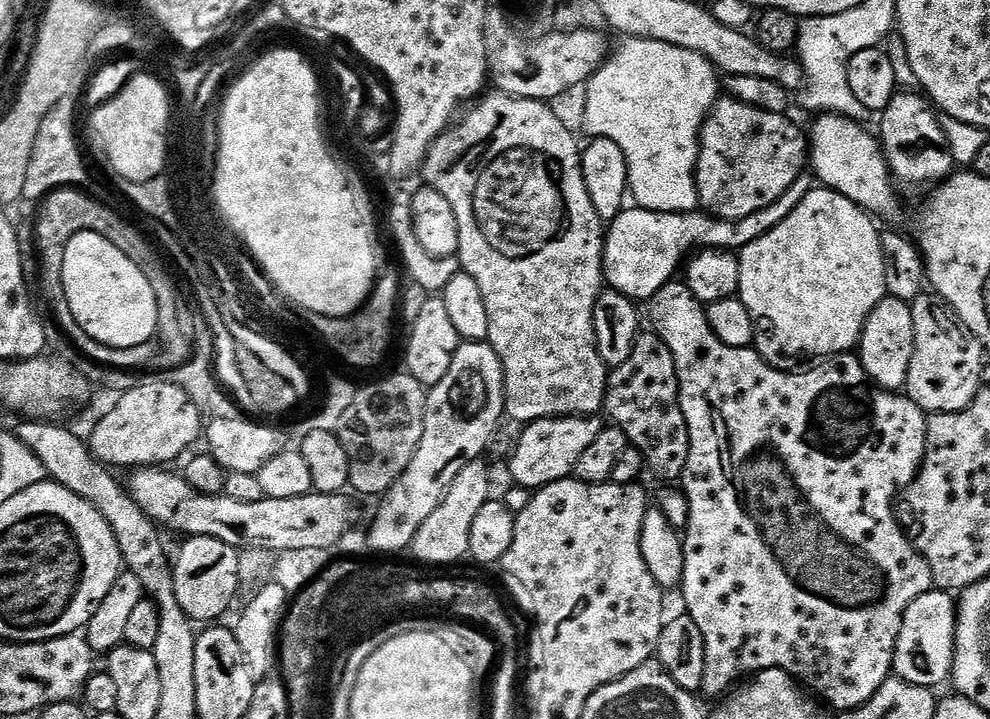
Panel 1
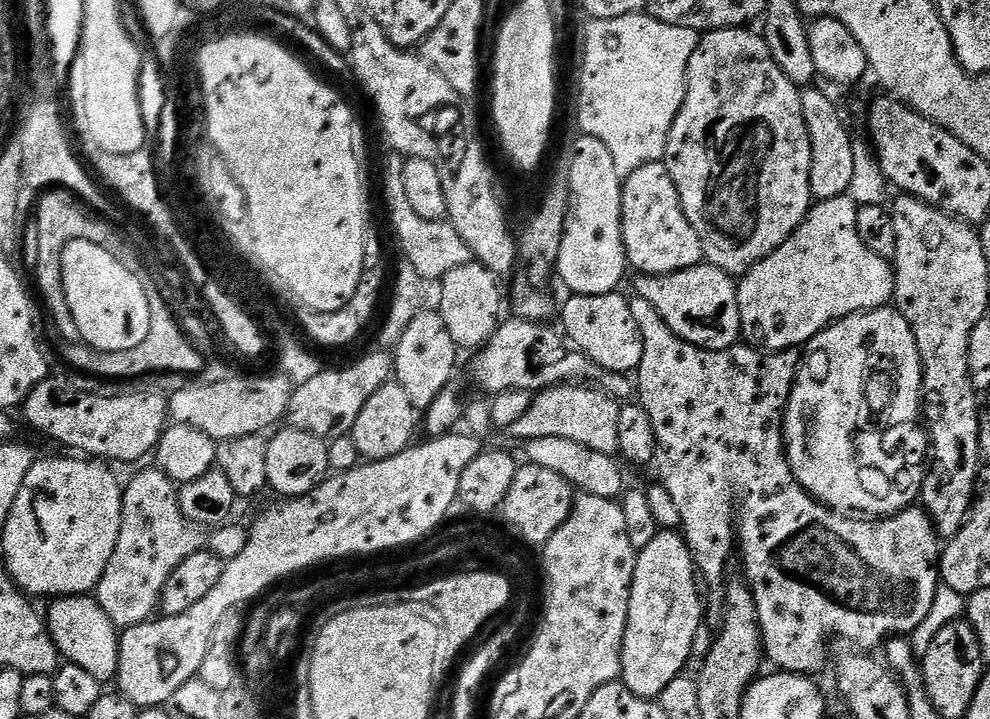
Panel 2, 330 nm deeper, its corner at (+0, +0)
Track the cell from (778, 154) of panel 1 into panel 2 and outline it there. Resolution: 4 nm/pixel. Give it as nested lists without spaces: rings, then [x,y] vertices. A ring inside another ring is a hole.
[[[747,27],[719,28],[716,32],[706,32],[701,35],[700,44],[688,63],[688,78],[684,81],[684,101],[666,142],[663,163],[668,167],[670,178],[680,195],[682,210],[698,238],[702,242],[704,260],[716,268],[727,272],[736,278],[747,273],[748,269],[765,260],[778,246],[782,246],[794,234],[794,230],[808,217],[808,209],[814,203],[810,190],[810,136],[806,130],[806,122],[802,118],[802,102],[800,101],[801,89],[793,85],[786,74],[778,68],[771,57],[770,50],[764,37],[760,34],[748,32]]]

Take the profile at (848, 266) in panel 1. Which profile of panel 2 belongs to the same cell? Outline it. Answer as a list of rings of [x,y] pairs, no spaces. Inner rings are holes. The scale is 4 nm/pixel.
[[[847,194],[813,203],[808,209],[808,217],[796,227],[792,237],[765,260],[748,269],[736,289],[740,335],[747,347],[764,352],[796,350],[845,316],[883,308],[893,299],[896,291],[893,265],[862,246],[862,238],[858,238],[856,210],[856,204]]]

